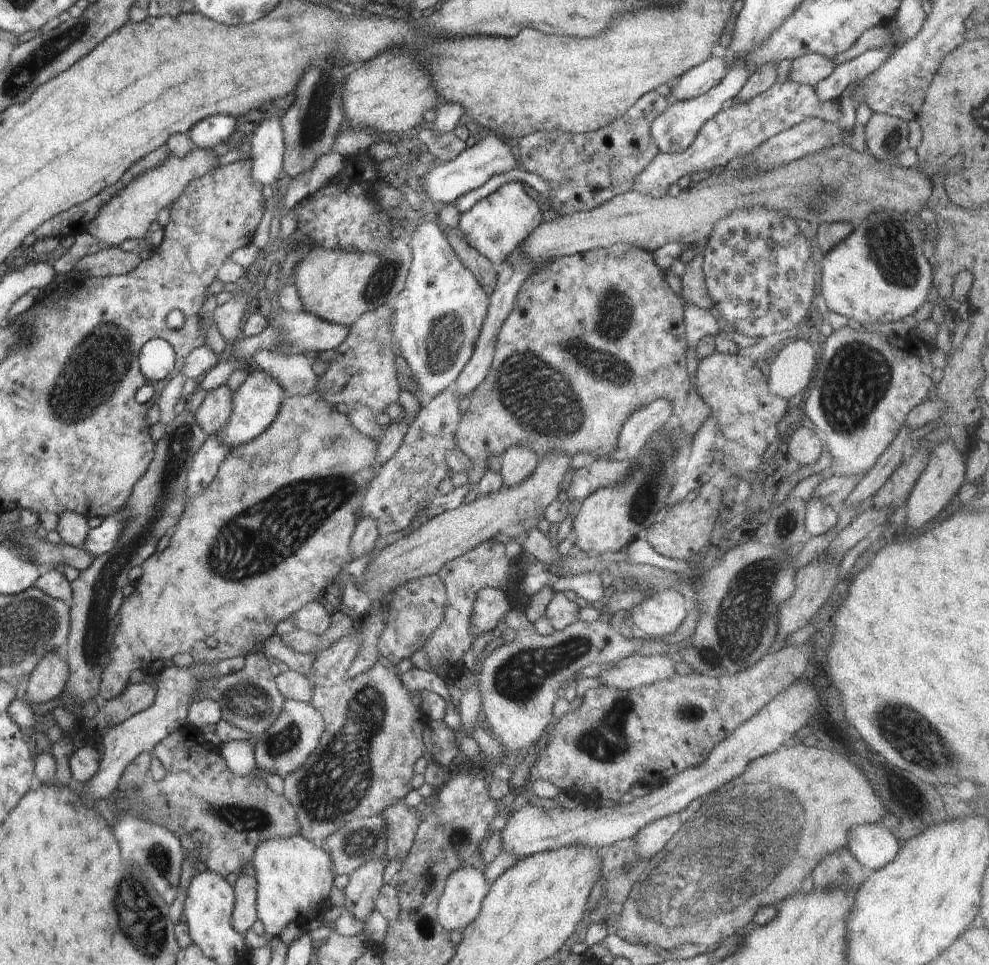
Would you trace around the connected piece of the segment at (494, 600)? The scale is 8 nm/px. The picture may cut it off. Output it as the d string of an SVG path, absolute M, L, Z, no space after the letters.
M484 587L478 591L472 610L472 630L476 639L482 633L491 632L511 610L507 595L500 589Z

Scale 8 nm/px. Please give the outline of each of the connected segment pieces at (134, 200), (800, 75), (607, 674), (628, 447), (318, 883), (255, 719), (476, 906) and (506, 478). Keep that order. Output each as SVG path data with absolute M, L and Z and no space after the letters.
M219 147L212 150L194 148L184 158L169 154L164 158L164 162L160 162L160 166L144 173L144 178L136 178L136 182L131 182L120 190L116 198L112 198L108 206L104 206L104 210L99 210L100 218L94 218L86 227L86 231L94 236L96 242L106 243L108 247L118 247L128 238L144 239L150 224L157 220L160 210L170 208L190 182L216 170L218 157L225 152L226 148Z
M806 53L792 62L788 80L816 88L816 84L830 76L838 61L820 54Z
M630 655L602 669L597 677L600 687L628 690L669 678L674 673L674 664L666 655L653 655L652 658Z
M656 399L646 408L636 410L623 423L616 440L616 450L610 452L607 459L616 462L636 460L642 452L645 452L646 444L660 428L671 423L672 420L672 404L668 400Z
M294 834L290 838L264 840L256 846L251 864L255 868L257 882L257 919L264 924L265 933L271 937L280 937L288 924L297 924L307 931L310 922L310 912L314 908L323 908L329 904L330 890L333 887L334 870L330 854L320 846L314 846L308 839Z
M262 650L250 653L245 659L246 663L241 670L220 676L212 688L199 690L199 694L220 704L223 720L258 739L280 716L285 698L278 690L275 676L270 672L270 663Z
M467 866L451 872L437 904L440 926L449 932L463 931L478 918L488 891L489 884L480 869Z
M516 444L510 446L508 450L504 450L502 455L502 466L500 472L504 486L516 486L534 472L534 468L538 466L540 456L534 450Z

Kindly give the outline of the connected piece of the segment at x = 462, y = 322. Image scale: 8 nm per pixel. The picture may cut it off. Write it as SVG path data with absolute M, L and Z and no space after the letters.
M427 217L407 241L412 252L412 264L404 290L392 305L392 332L396 338L397 353L406 360L409 372L418 384L415 396L422 403L451 388L470 360L487 315L489 294L484 289L485 285L462 264L437 220Z

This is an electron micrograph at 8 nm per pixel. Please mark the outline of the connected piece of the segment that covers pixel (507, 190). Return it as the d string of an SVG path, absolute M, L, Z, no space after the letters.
M511 181L463 212L457 226L472 248L499 267L528 234L538 228L545 216L544 208L526 193L522 183Z

